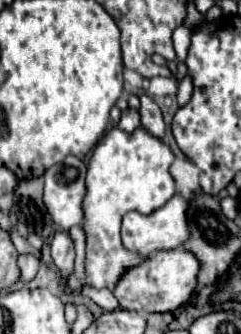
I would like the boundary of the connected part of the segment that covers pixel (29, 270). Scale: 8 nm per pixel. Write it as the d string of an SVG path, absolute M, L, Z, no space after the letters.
M20 255L18 257L18 265L22 269L22 281L30 281L34 279L34 275L38 273L38 267L42 265L42 261L36 255Z

